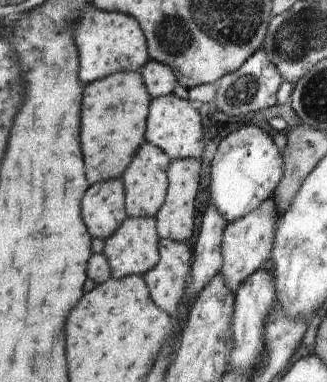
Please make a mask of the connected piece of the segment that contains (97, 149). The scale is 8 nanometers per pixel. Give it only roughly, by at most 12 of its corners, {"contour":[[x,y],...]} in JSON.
{"contour":[[139,71],[85,86],[89,183],[119,179],[145,139]]}

